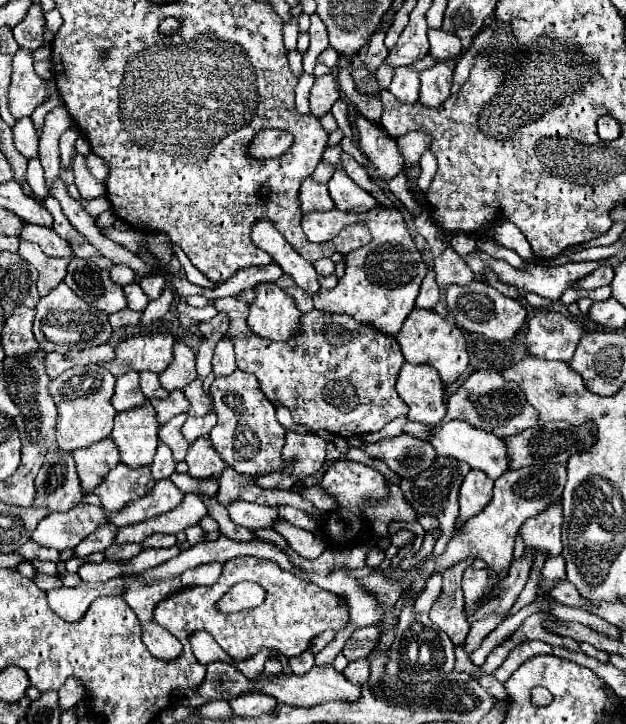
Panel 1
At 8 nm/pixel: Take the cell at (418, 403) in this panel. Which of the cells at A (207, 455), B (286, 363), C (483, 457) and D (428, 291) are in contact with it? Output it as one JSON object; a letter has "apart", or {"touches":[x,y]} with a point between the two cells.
{"A":"apart","B":{"touches":[397,390]},"C":{"touches":[435,424]},"D":"apart"}

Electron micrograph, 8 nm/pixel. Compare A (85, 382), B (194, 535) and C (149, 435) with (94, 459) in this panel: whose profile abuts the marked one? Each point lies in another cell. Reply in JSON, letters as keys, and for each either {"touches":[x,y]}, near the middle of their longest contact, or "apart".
{"A":{"touches":[91,444]},"B":"apart","C":{"touches":[117,447]}}

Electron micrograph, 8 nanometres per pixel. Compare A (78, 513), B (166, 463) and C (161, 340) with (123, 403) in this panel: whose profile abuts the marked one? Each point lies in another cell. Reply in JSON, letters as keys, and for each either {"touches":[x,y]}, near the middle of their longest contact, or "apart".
{"A":"apart","B":"apart","C":{"touches":[128,370]}}

